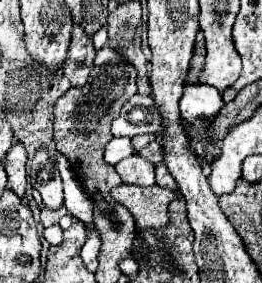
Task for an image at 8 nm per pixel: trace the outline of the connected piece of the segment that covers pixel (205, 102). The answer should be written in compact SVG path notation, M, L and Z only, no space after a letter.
M187 85L179 103L181 117L187 123L193 123L195 119L203 119L209 123L209 117L201 115L201 109L223 109L223 95L211 87L211 85Z

